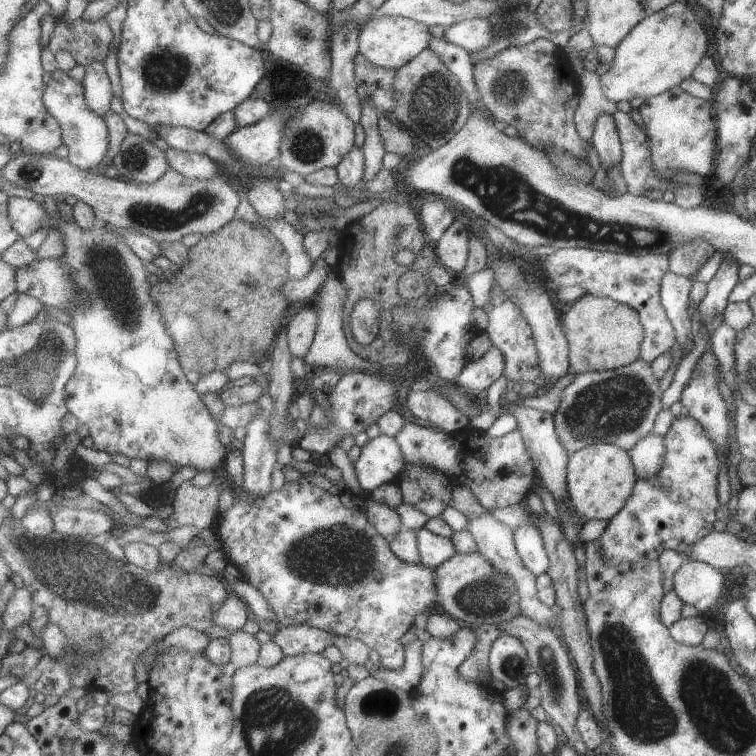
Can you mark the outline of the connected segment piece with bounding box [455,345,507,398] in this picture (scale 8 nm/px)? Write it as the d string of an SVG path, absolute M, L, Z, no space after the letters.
M492 346L484 356L470 362L455 385L470 397L492 387L507 372L504 352L498 346Z

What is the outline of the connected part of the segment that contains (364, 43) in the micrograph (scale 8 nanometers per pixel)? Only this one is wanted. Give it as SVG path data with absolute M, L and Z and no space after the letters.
M384 16L370 21L361 34L361 53L376 66L400 70L432 44L431 27L404 16Z

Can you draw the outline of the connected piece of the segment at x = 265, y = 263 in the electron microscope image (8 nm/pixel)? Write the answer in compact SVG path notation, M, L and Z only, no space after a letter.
M241 219L230 222L216 233L204 236L196 246L191 248L191 260L178 273L174 274L172 278L168 278L168 280L155 281L153 286L153 296L160 309L166 314L168 329L177 341L184 369L206 374L214 371L224 371L231 364L241 361L255 363L259 366L267 358L267 355L272 353L280 332L286 329L285 320L292 304L287 300L287 293L283 292L283 285L287 284L289 279L290 260L288 260L288 254L284 250L284 244L268 228L249 224L246 220Z

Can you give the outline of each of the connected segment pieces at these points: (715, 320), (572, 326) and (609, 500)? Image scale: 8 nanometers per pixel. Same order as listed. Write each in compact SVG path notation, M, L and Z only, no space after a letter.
M725 259L716 275L707 283L707 296L698 307L702 324L705 324L710 337L720 324L728 303L728 296L739 283L741 265L734 259Z
M584 295L564 314L562 327L569 345L569 373L612 371L639 359L645 336L639 315L626 304L607 297Z
M612 443L592 444L570 454L567 464L567 492L573 506L588 520L610 521L626 505L637 480L628 451Z

